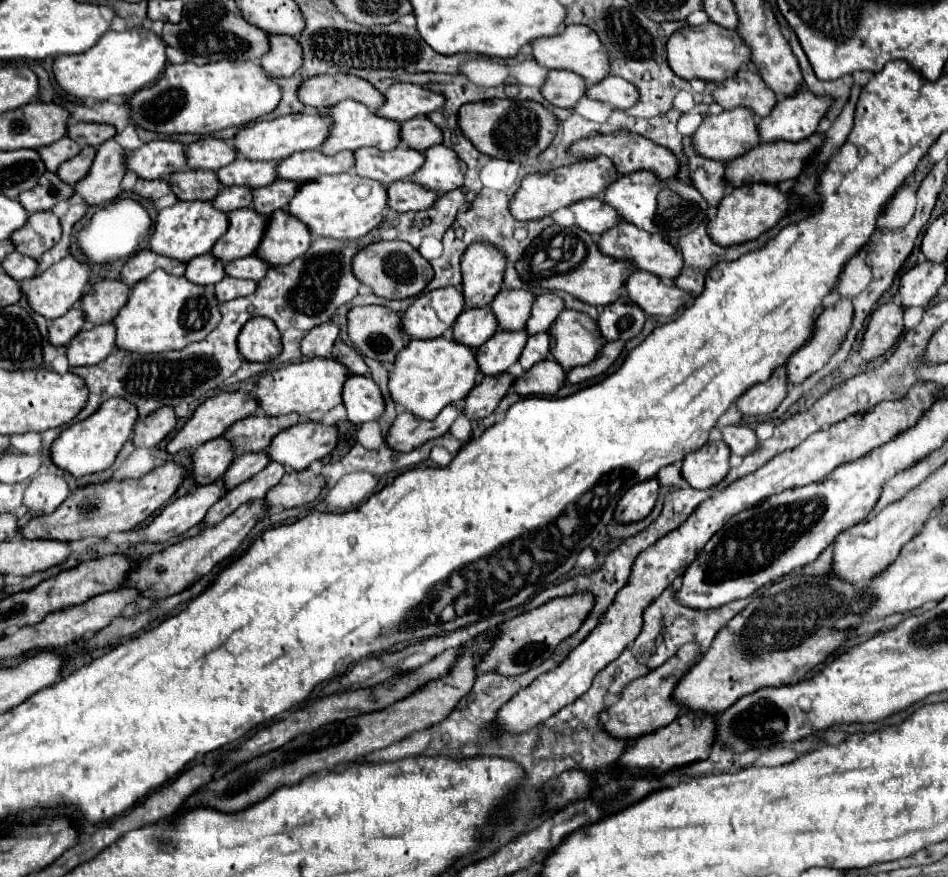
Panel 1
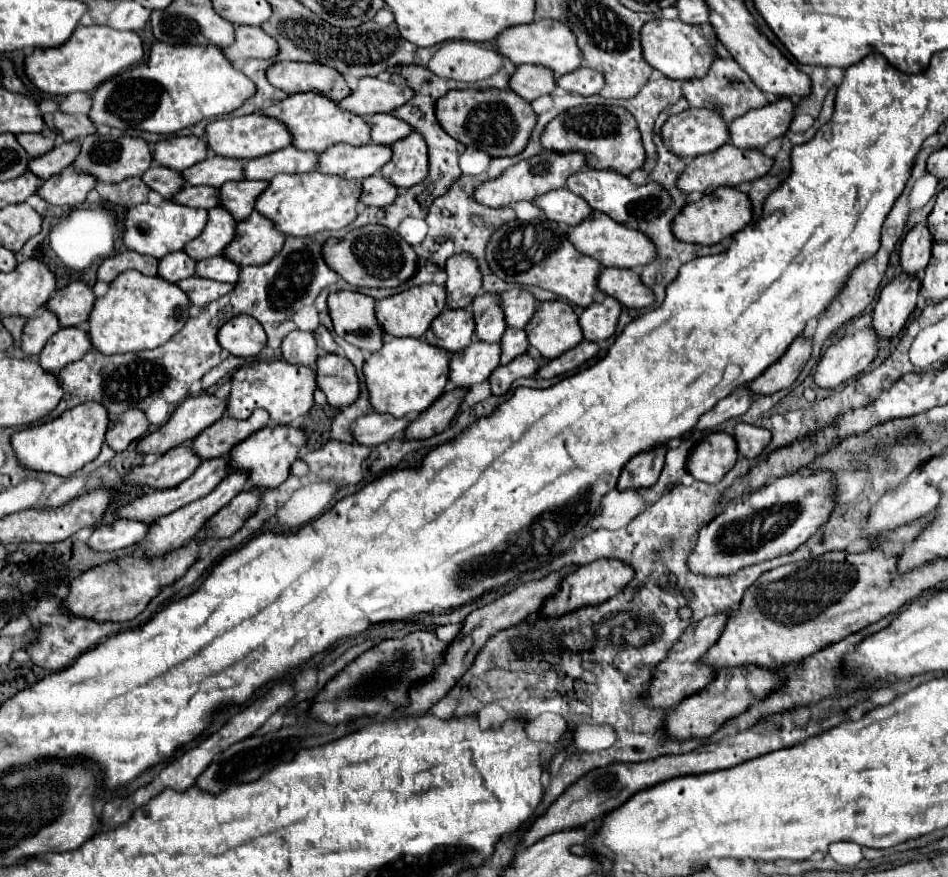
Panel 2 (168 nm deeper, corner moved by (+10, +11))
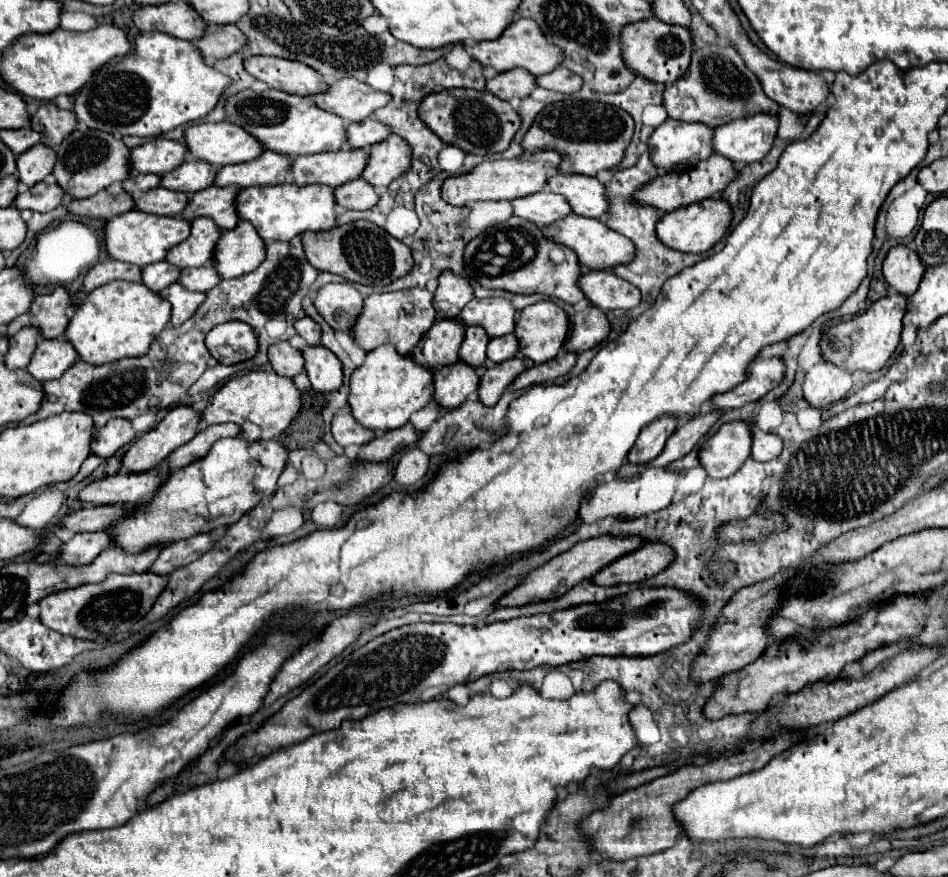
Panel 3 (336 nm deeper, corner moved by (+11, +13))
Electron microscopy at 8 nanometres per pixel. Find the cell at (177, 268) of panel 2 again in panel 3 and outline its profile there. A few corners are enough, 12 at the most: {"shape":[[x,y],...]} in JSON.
{"shape":[[168,261],[142,269],[142,283],[154,293],[176,283],[180,269]]}

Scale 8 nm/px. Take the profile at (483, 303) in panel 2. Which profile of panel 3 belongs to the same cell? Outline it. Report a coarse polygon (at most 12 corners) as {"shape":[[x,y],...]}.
{"shape":[[468,327],[460,361],[486,367],[490,337],[482,327]]}

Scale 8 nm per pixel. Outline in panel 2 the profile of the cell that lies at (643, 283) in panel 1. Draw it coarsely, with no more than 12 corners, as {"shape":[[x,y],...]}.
{"shape":[[599,269],[597,287],[623,307],[651,307],[655,295],[631,269]]}

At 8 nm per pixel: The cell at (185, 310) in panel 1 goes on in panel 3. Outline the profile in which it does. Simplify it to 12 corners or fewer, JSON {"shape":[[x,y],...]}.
{"shape":[[144,283],[88,293],[66,339],[92,365],[148,353],[172,305]]}

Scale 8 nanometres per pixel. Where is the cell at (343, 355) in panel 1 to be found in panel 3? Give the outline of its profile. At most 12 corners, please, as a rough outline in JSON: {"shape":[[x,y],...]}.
{"shape":[[310,317],[294,323],[308,345],[320,343],[322,329]]}

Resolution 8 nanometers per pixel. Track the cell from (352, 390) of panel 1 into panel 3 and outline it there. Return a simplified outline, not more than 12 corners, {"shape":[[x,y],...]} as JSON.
{"shape":[[322,345],[302,349],[314,391],[342,385],[342,363]]}

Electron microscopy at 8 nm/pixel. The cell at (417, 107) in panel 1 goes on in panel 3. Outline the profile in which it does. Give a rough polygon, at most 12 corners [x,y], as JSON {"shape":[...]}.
{"shape":[[358,79],[314,95],[318,107],[364,121],[390,95]]}

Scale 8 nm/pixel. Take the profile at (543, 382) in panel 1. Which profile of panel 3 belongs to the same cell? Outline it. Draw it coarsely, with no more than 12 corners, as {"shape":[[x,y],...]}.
{"shape":[[520,357],[488,367],[480,401],[494,407],[504,389],[526,369]]}

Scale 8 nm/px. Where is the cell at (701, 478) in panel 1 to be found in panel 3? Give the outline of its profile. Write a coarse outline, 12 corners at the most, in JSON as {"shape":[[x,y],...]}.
{"shape":[[742,421],[724,423],[700,449],[712,479],[734,475],[750,457]]}

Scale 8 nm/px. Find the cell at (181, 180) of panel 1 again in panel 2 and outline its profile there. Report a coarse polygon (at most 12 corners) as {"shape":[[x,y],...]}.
{"shape":[[151,165],[141,177],[163,199],[185,187],[177,171]]}

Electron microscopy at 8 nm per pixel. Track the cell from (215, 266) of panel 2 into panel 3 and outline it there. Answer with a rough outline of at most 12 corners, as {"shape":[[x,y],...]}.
{"shape":[[216,267],[182,269],[178,283],[190,291],[210,291],[220,283]]}

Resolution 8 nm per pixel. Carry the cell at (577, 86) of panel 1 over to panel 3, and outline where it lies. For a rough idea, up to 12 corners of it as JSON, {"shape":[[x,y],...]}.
{"shape":[[512,69],[490,79],[486,89],[500,99],[524,99],[536,77]]}

